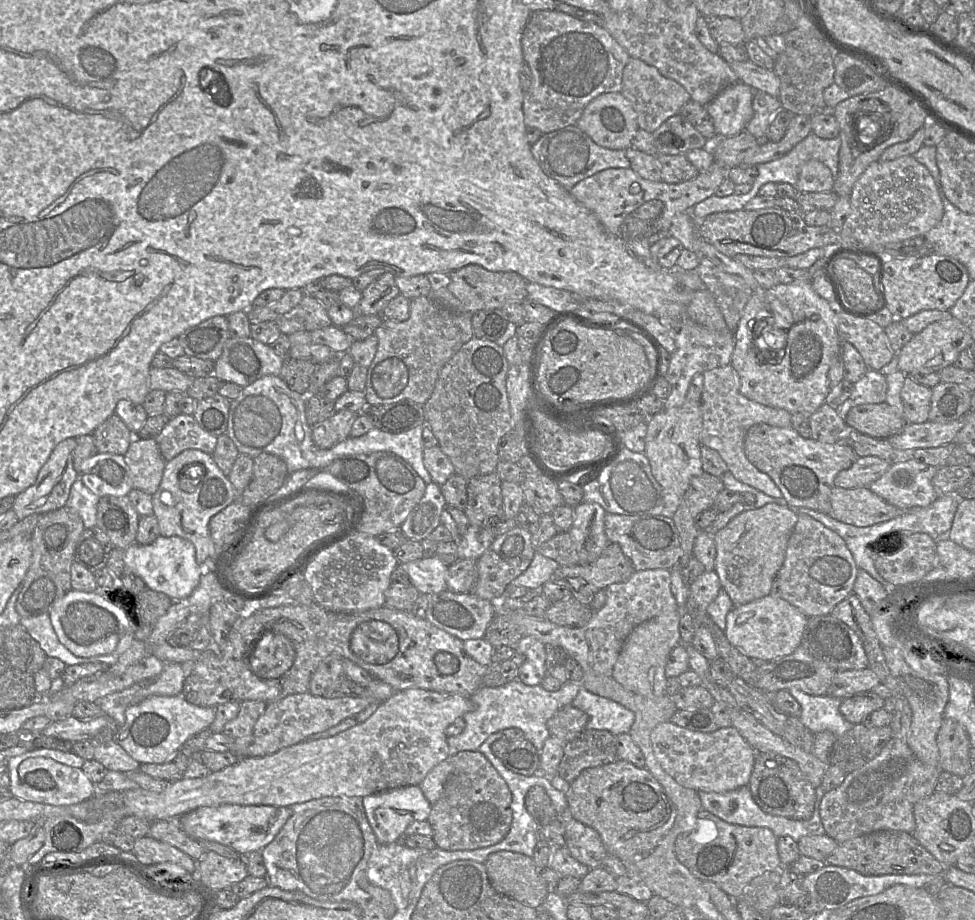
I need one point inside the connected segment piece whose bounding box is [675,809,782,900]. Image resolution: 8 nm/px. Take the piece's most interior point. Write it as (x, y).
(731, 856)

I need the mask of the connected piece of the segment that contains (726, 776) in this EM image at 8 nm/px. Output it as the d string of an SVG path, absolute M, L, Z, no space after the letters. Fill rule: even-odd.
M672 721L663 722L653 729L651 743L661 767L686 788L725 793L749 784L756 751L732 726L701 733L678 726Z

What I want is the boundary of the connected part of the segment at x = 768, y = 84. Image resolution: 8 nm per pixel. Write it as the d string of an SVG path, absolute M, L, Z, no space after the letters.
M749 59L729 65L740 82L750 86L754 91L762 91L778 98L780 81L773 70L762 68Z

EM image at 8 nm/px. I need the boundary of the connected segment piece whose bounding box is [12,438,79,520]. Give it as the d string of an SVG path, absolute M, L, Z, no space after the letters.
M68 438L58 443L48 460L41 467L34 484L15 496L12 510L18 520L22 520L31 514L41 515L66 506L72 484L79 478L79 473L73 466L73 450L75 446L75 438Z

